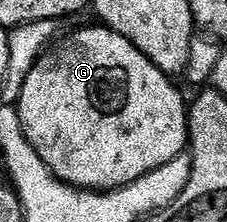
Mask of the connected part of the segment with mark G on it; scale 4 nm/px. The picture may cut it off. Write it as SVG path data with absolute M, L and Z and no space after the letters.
M101 24L93 25L87 30L79 28L65 35L61 40L55 41L39 57L38 63L32 68L32 72L28 72L28 76L22 80L22 91L16 105L20 124L24 128L24 136L28 140L28 144L32 144L32 148L36 148L40 160L44 160L47 168L61 182L76 186L79 190L105 192L107 190L119 190L122 186L140 180L140 176L160 168L160 164L168 164L168 160L172 160L177 154L181 154L187 149L188 102L182 99L181 92L174 87L175 79L171 75L160 72L160 68L156 68L156 64L152 64L152 60L148 60L148 56L144 56L144 52L140 52L140 48L136 48L128 40L124 40L124 36L106 29Z

